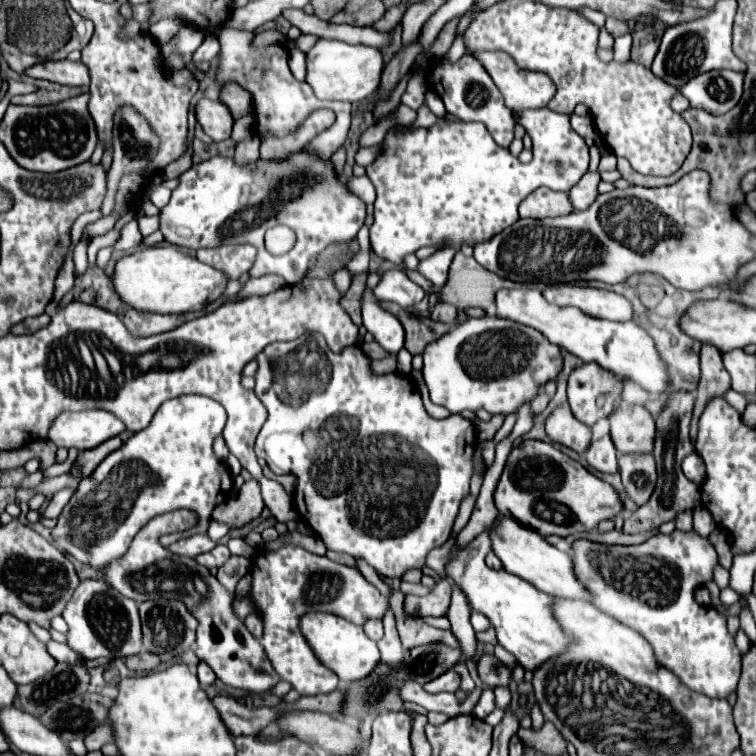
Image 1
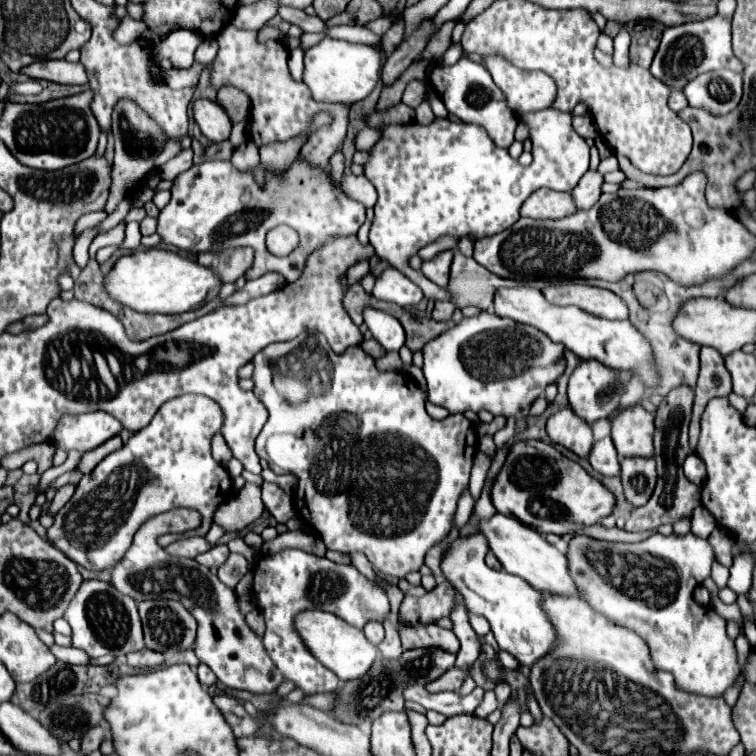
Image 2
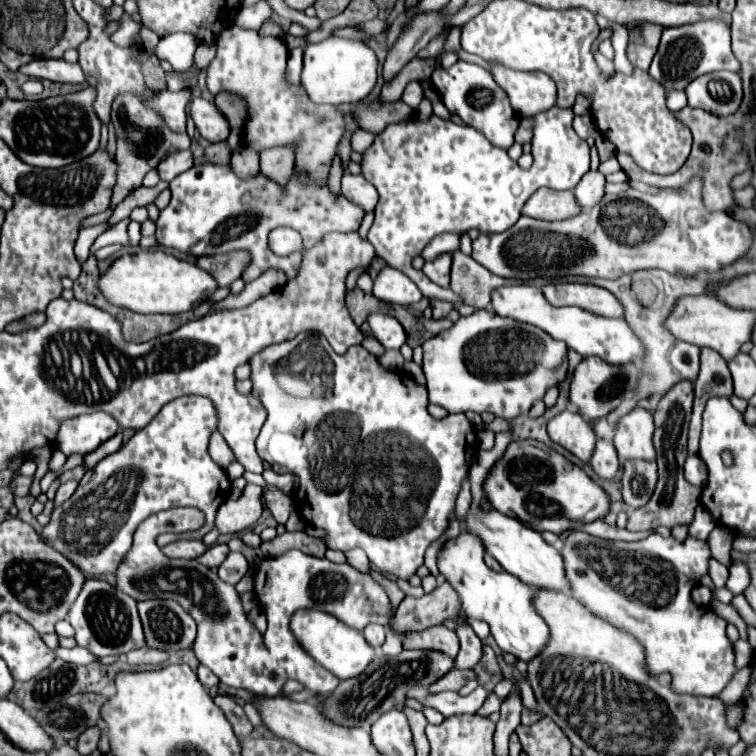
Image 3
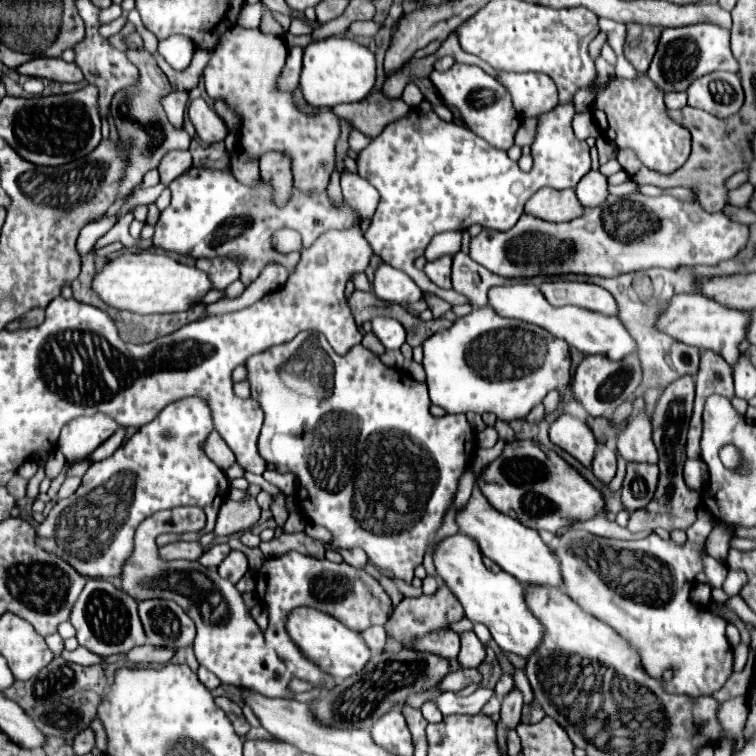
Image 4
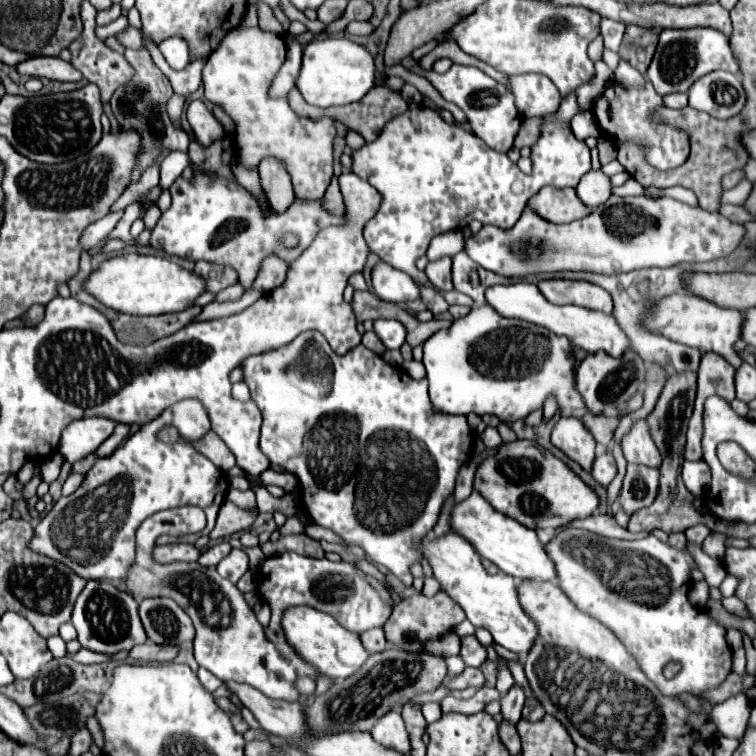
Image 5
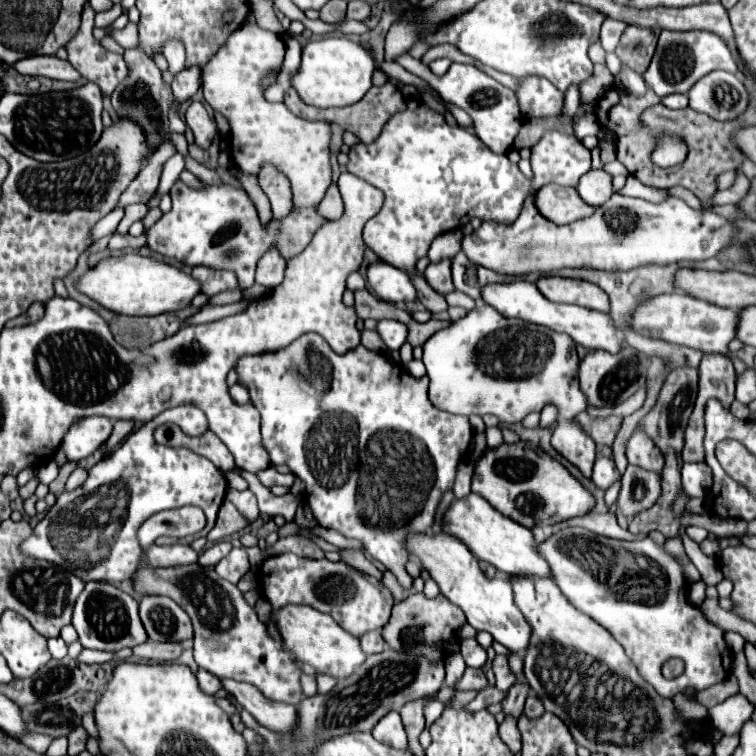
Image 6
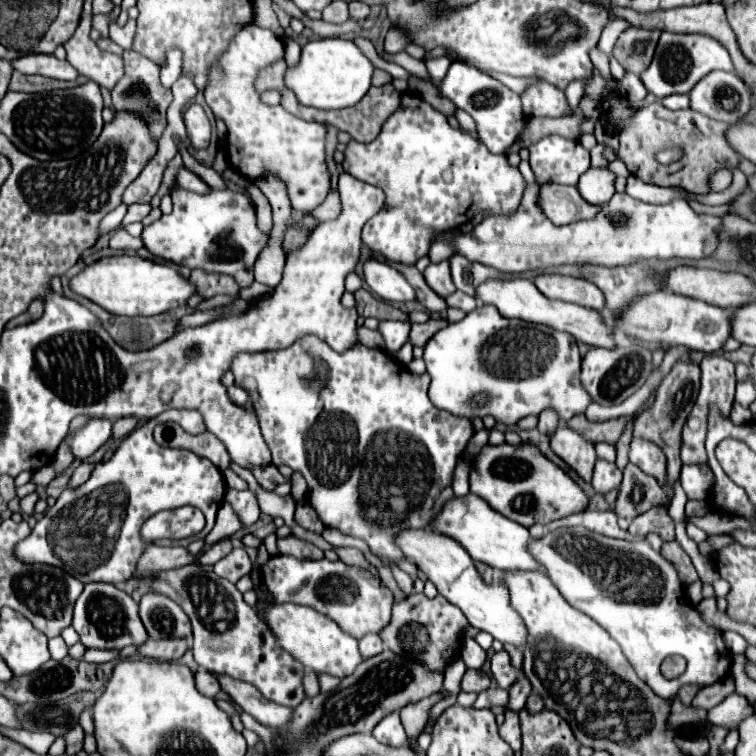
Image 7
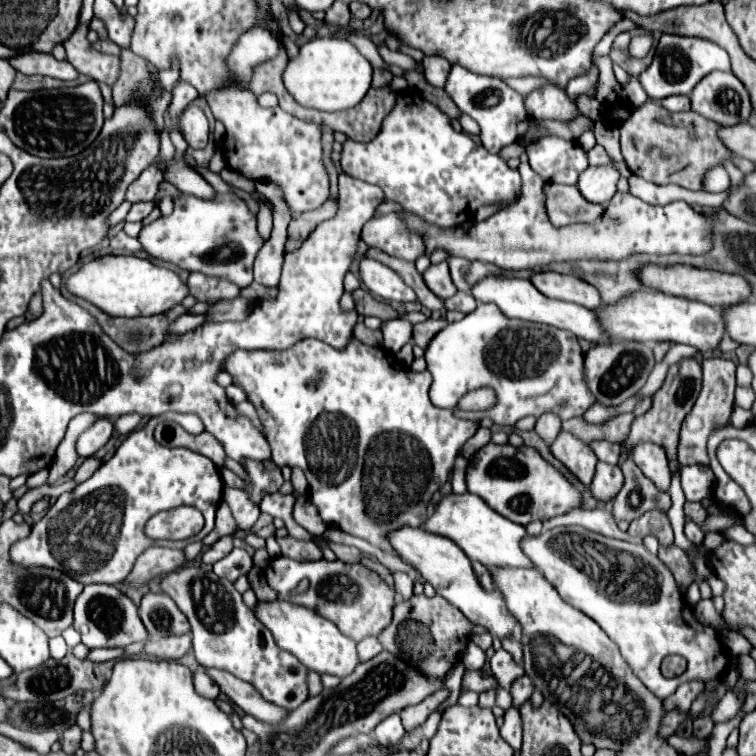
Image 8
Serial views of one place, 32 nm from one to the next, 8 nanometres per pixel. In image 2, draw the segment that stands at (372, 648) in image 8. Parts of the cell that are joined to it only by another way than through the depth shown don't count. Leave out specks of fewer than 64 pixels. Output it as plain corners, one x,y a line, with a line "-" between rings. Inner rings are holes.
368,622
364,626
364,634
374,646
378,646
384,640
384,626
380,622

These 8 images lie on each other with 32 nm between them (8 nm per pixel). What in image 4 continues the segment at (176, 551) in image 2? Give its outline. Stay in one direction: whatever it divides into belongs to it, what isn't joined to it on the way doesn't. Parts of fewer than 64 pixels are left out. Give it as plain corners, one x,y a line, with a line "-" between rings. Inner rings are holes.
176,542
158,548
162,560
198,560
204,548
198,542

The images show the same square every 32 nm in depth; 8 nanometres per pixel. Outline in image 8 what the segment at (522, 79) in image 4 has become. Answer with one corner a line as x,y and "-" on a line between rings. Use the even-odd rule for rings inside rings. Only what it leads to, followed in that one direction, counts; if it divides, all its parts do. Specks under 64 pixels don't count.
544,86
534,90
532,94
526,96
524,104
528,108
528,114
540,120
570,122
578,116
576,104
566,96
562,88
556,86

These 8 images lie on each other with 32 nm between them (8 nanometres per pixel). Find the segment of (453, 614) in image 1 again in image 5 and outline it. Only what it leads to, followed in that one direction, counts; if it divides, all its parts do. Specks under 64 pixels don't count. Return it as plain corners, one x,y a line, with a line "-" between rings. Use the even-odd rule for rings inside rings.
476,636
462,638
462,650
460,650
466,666
482,666
486,660
486,648
476,640

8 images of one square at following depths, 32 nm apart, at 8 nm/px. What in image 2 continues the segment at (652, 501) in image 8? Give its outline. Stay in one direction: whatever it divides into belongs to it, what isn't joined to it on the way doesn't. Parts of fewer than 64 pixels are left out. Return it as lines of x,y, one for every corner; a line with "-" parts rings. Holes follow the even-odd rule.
628,458
620,462
626,500
638,508
644,506
656,486
656,462
652,458

